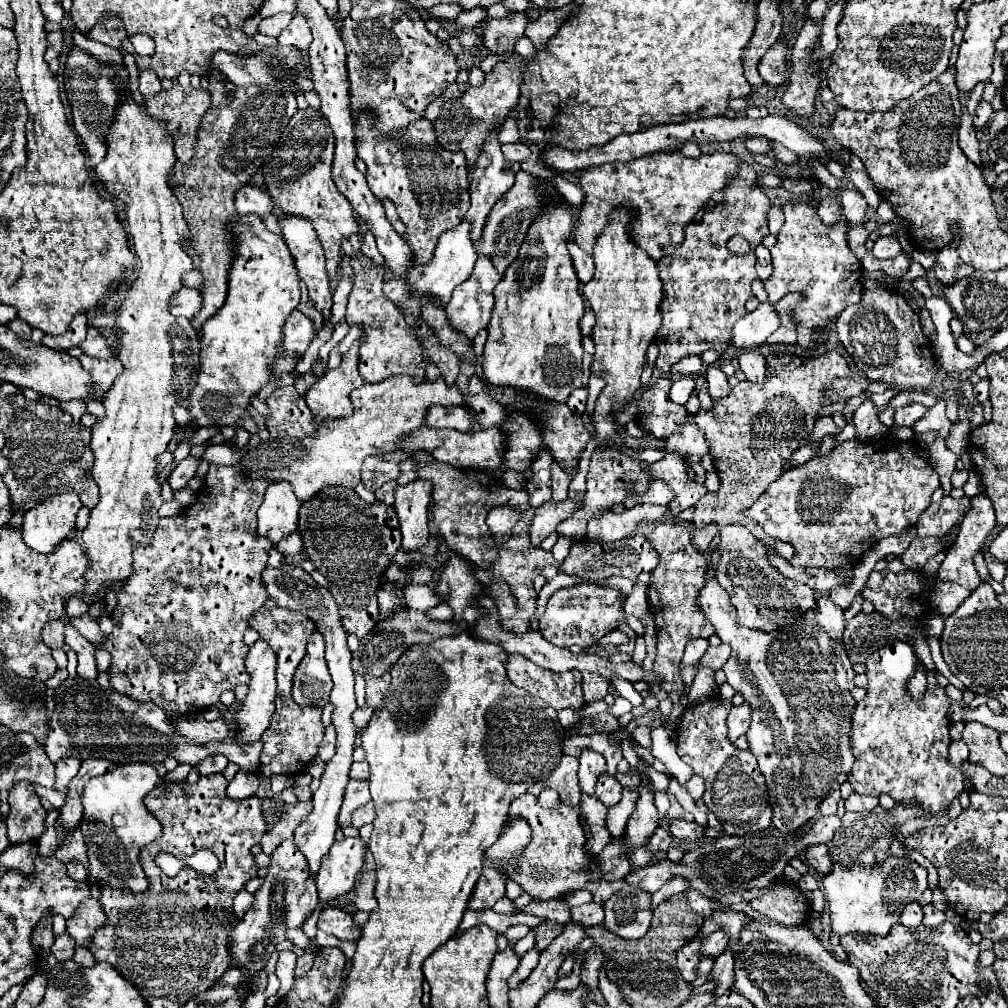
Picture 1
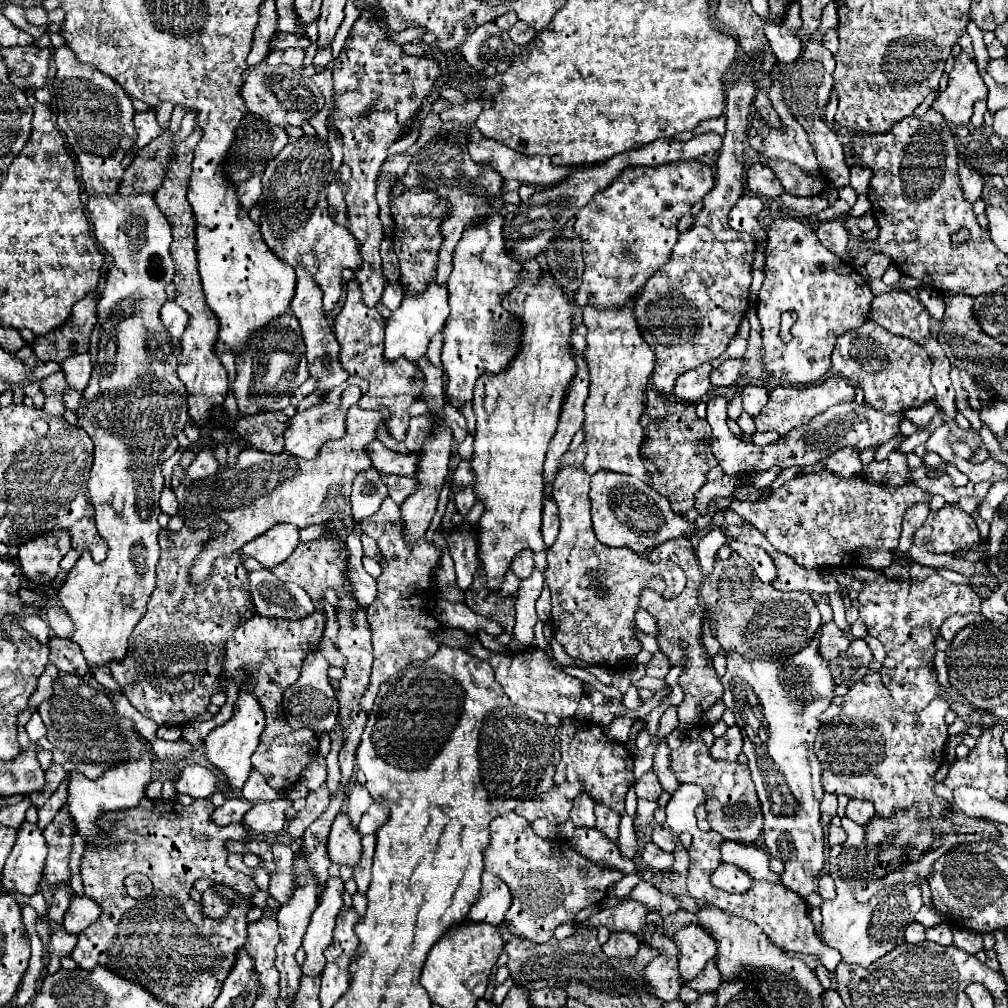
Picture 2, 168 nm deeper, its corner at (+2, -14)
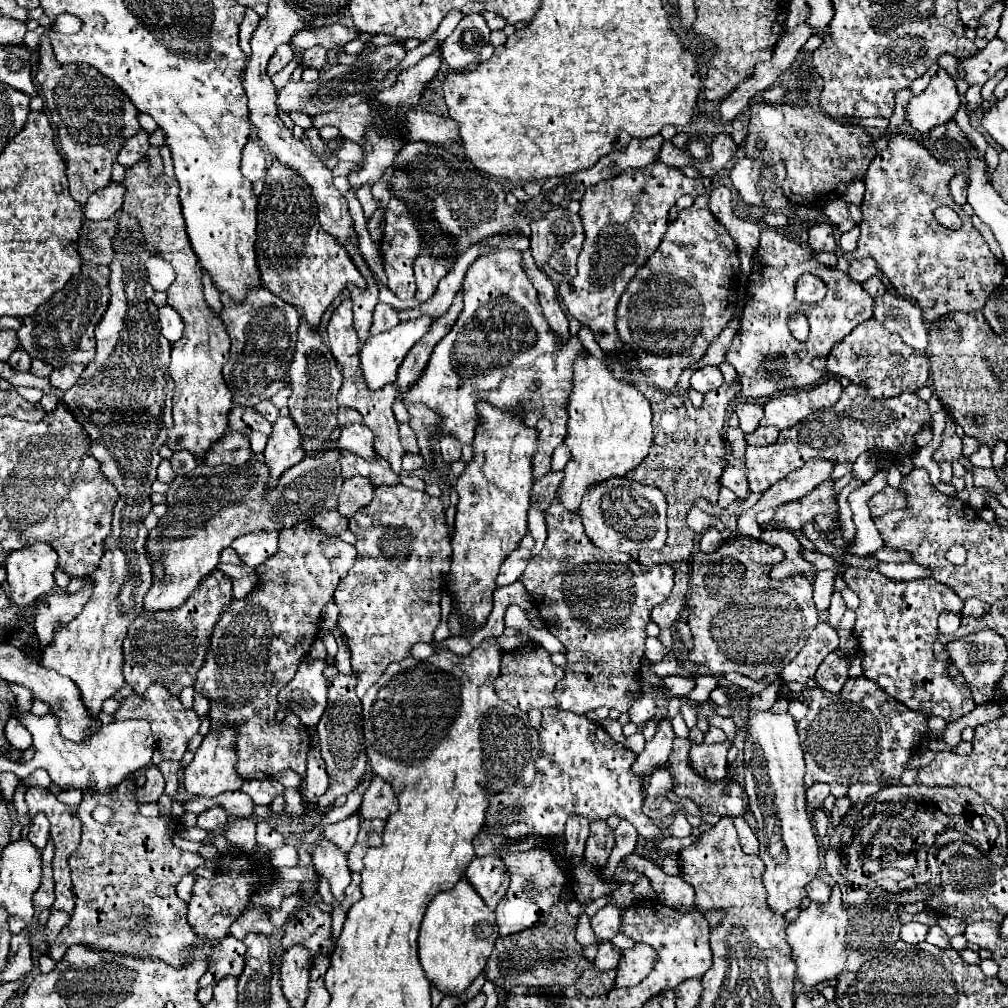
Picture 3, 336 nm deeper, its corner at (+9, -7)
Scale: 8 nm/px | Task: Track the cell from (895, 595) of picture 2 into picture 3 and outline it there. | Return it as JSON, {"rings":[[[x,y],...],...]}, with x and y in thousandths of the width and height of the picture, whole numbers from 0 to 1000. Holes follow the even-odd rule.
{"rings":[[[840,563],[836,574],[854,594],[846,630],[852,634],[856,646],[856,670],[872,678],[882,691],[894,695],[902,703],[914,703],[939,715],[949,715],[963,707],[967,697],[953,668],[949,668],[949,664],[938,664],[938,658],[928,656],[926,652],[926,638],[932,628],[932,608],[953,608],[957,596],[949,592],[943,582],[926,572],[886,576],[870,564]]]}

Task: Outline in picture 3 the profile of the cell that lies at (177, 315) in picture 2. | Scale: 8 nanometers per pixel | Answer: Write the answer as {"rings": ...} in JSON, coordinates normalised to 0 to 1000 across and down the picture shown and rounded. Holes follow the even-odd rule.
{"rings":[[[162,303],[158,307],[158,320],[160,320],[160,330],[166,334],[168,340],[174,340],[180,336],[182,318],[180,318],[180,313],[170,303]]]}

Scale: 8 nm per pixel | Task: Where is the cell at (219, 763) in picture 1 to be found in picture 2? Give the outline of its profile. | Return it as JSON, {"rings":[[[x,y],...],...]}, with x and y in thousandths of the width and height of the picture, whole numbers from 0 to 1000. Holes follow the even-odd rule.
{"rings":[[[188,758],[179,766],[177,774],[173,774],[173,786],[187,788],[188,792],[206,792],[212,786],[214,776],[216,772],[208,762]]]}

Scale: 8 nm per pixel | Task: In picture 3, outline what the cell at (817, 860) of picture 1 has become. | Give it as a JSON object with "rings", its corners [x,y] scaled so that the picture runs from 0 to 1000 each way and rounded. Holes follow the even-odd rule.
{"rings":[[[807,872],[799,882],[801,882],[801,888],[805,890],[805,894],[811,894],[811,896],[818,896],[818,894],[822,894],[824,880],[822,880],[818,874],[814,874],[814,872]]]}

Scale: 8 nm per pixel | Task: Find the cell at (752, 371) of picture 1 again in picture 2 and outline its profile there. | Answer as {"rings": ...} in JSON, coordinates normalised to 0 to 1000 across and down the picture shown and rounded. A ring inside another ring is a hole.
{"rings":[[[738,383],[736,385],[736,401],[738,401],[738,409],[748,415],[752,413],[758,403],[762,399],[762,387],[754,385],[754,383]]]}

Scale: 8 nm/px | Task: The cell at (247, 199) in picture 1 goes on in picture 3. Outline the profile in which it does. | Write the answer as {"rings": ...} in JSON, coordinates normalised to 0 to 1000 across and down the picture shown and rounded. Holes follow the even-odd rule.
{"rings":[[[249,138],[243,148],[241,148],[241,158],[239,158],[239,172],[243,178],[247,178],[249,182],[257,180],[259,176],[263,176],[263,168],[265,168],[265,160],[263,160],[263,150],[261,146]]]}

